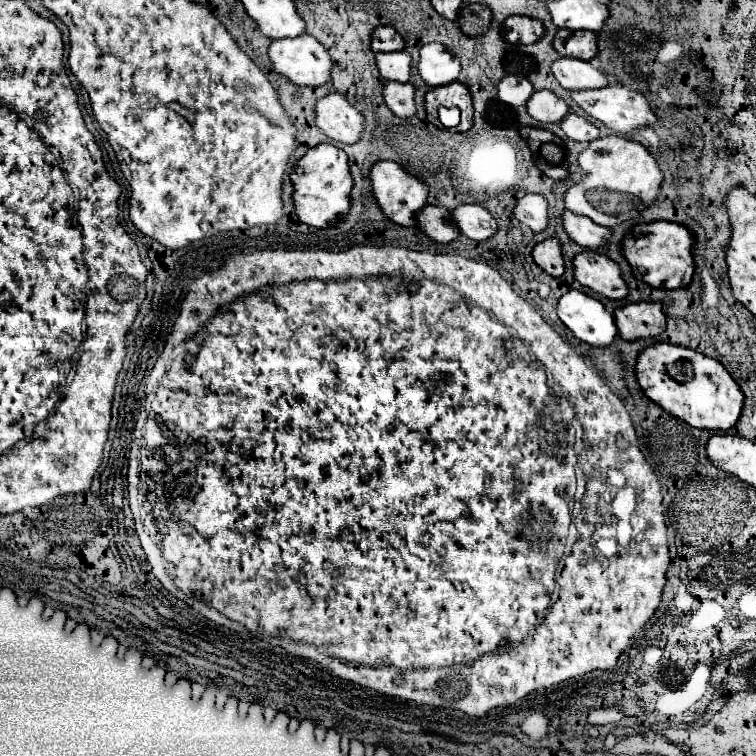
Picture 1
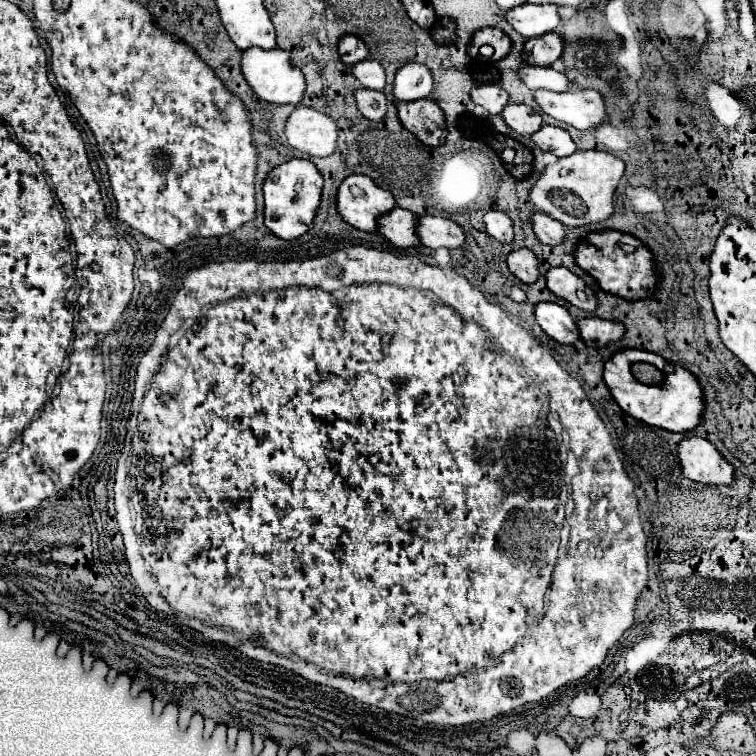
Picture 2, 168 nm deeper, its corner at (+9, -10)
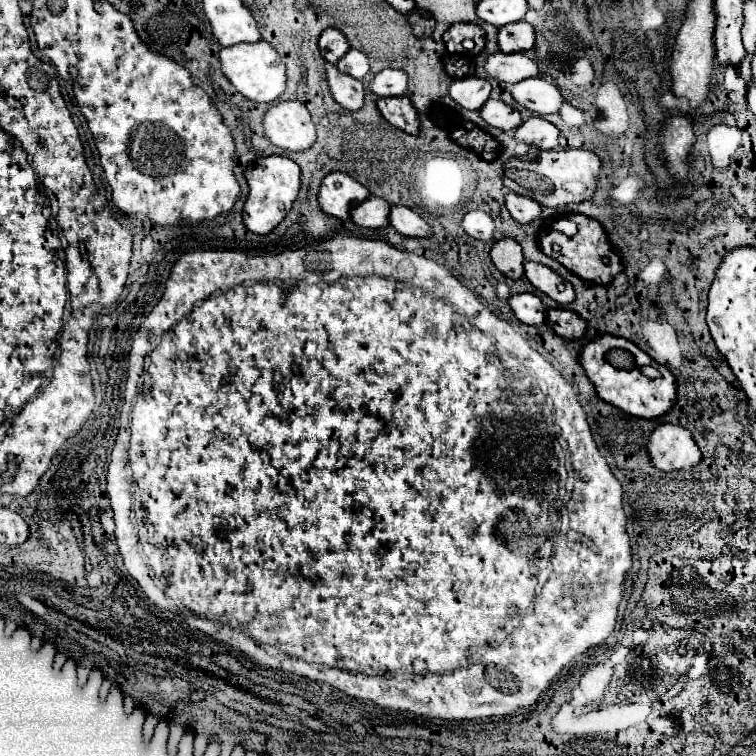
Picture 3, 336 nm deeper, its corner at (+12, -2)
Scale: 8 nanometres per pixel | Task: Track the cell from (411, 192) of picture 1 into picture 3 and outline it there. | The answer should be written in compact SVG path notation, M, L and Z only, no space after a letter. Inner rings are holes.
M332 172L320 184L318 204L322 212L340 220L348 220L350 208L358 206L360 200L368 196L368 190L364 190L364 186L360 186L354 178L348 178L342 172Z

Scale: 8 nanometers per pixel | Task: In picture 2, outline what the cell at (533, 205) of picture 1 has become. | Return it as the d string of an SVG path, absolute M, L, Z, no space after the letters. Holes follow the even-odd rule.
M491 210L485 214L485 230L491 234L495 240L509 244L515 240L515 230L513 230L513 220L501 212L501 210Z

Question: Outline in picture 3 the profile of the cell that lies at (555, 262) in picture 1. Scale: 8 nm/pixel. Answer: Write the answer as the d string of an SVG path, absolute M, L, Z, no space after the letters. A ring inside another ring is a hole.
M502 238L498 242L494 242L492 250L490 250L490 260L494 262L494 266L506 276L506 278L512 278L512 280L520 280L524 276L524 270L522 270L522 264L524 264L524 258L522 258L522 248L516 240L512 238Z

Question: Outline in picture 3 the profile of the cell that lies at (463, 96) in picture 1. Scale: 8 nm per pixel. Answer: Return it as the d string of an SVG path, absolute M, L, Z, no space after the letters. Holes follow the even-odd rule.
M396 96L396 98L378 98L376 106L386 122L400 128L406 134L418 134L420 122L416 118L416 108L412 106L410 98Z

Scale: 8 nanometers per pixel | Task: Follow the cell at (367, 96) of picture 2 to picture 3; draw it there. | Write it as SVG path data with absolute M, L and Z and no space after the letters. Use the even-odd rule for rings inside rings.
M326 62L324 68L332 98L346 110L360 110L364 104L364 84L348 74L340 74L330 62Z

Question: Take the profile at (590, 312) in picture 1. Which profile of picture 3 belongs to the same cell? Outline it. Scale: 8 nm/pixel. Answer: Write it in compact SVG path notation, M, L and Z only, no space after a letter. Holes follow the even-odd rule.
M512 294L508 298L510 308L514 316L524 324L544 324L544 312L542 300L534 294Z

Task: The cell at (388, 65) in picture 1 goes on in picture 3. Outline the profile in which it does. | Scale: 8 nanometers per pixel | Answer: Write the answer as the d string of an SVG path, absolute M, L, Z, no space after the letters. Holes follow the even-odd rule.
M350 48L350 50L338 60L336 68L338 68L340 72L344 72L344 74L350 74L352 78L358 78L358 80L362 80L362 78L370 72L368 58L366 58L362 52L354 50L354 48Z

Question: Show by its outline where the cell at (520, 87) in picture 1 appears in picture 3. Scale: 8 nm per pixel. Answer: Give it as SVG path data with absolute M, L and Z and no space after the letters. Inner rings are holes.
M468 76L454 80L448 88L448 96L466 110L480 110L480 106L484 106L484 102L490 98L490 90L492 86L488 80Z

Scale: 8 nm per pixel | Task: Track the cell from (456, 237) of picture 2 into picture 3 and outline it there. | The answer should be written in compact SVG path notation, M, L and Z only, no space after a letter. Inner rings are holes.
M390 206L388 222L392 228L396 228L396 232L412 238L422 238L422 236L428 236L430 232L428 222L422 220L416 212L412 212L406 206Z

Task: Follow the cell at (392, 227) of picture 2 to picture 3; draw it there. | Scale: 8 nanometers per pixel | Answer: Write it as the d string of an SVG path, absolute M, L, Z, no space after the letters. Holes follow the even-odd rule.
M370 196L352 208L350 220L362 228L388 226L388 202L378 196Z

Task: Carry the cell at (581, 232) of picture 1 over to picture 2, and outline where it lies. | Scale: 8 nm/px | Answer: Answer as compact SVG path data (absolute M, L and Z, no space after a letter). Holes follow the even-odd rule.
M535 214L533 216L533 232L537 234L537 238L543 242L543 244L549 244L549 246L559 246L565 242L565 236L567 236L567 226L559 220L553 220L551 216L547 214Z

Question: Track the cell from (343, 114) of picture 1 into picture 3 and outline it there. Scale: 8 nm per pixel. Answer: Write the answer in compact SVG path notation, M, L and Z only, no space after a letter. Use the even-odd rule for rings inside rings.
M278 102L264 116L264 136L270 144L286 152L298 152L312 146L316 126L302 102Z

